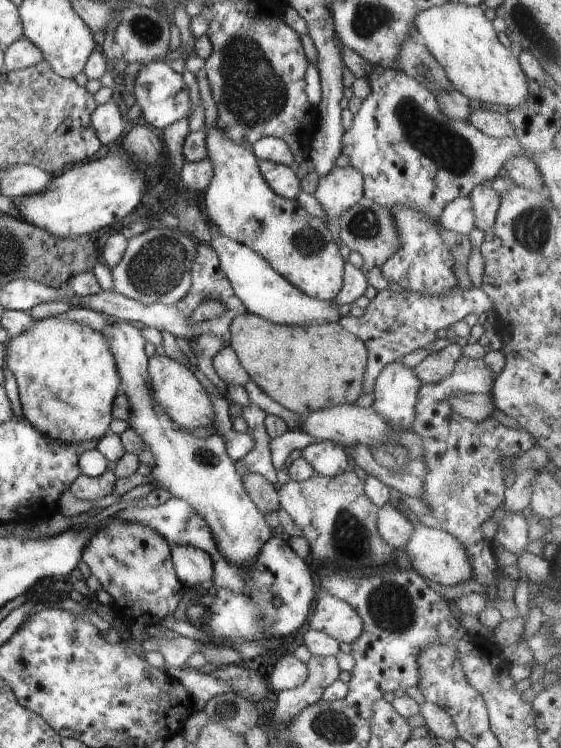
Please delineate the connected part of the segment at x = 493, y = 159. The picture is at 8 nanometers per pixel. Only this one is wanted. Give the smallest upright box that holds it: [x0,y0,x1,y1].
[342,66,531,220]

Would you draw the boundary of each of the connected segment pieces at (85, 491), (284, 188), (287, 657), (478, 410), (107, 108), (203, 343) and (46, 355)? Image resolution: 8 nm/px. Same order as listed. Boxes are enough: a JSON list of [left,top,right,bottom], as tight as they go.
[[69,464,116,502],[258,161,302,200],[266,654,308,696],[447,393,495,422],[91,100,126,145],[191,334,227,397],[5,312,120,444]]

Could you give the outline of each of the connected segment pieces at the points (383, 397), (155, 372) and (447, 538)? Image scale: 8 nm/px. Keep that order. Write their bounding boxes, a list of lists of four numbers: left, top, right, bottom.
[[373,359,423,431],[148,352,216,430],[405,526,473,586]]

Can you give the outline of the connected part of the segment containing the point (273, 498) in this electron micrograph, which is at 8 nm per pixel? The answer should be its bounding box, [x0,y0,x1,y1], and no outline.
[242,473,280,514]

